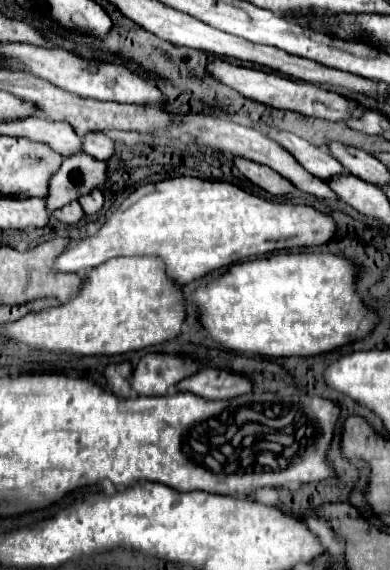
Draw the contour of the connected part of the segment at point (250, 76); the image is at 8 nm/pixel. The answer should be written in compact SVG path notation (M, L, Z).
M215 58L213 62L207 64L207 74L213 76L215 80L223 82L225 86L237 90L241 96L245 96L249 100L255 100L255 102L261 102L261 104L267 104L267 106L279 108L279 110L293 110L293 112L299 112L299 114L305 114L305 116L325 118L325 120L331 120L331 122L343 120L343 116L347 116L347 108L355 106L355 112L365 110L357 102L347 100L347 98L343 98L343 96L339 96L335 92L323 90L317 84L303 84L299 80L291 80L291 78L271 74L271 72L265 72L265 70L237 66L237 64L231 64L227 60L221 60L221 58Z

